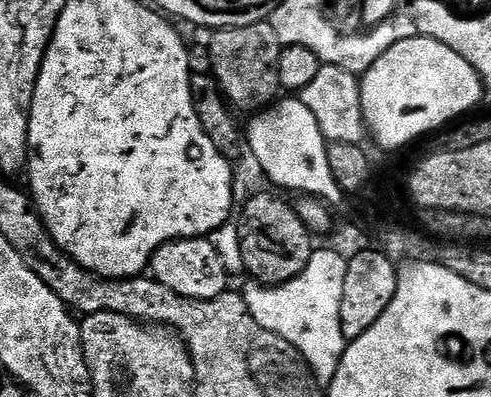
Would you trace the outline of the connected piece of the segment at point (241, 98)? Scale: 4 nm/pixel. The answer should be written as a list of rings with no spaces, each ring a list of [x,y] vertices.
[[[264,21],[244,27],[225,27],[214,32],[211,39],[210,74],[219,82],[223,97],[232,108],[240,107],[248,113],[258,113],[280,98],[277,60],[283,52],[277,33],[270,22]]]

